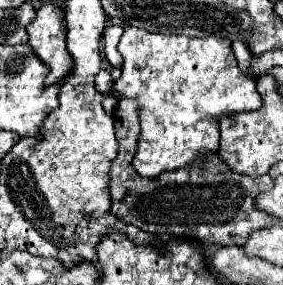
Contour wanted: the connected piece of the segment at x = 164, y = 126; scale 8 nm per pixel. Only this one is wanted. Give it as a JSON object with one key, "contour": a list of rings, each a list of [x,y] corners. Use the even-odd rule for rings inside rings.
{"contour":[[[124,27],[118,51],[124,57],[124,69],[114,89],[120,97],[132,97],[142,107],[142,133],[132,161],[142,177],[180,169],[190,165],[202,151],[216,151],[218,115],[254,111],[262,105],[254,79],[238,69],[228,39],[214,35],[190,39],[186,35],[160,35],[138,27]]]}

